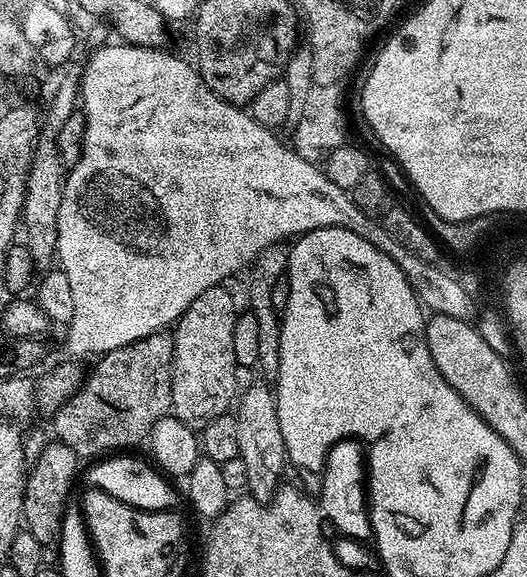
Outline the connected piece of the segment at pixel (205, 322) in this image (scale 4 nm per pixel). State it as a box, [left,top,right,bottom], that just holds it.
[171,285,239,430]

